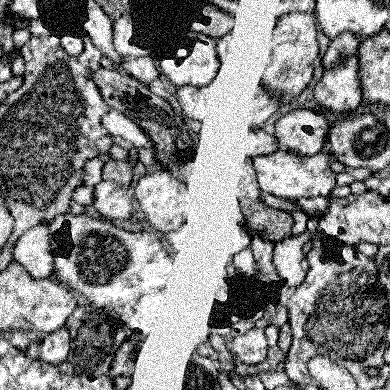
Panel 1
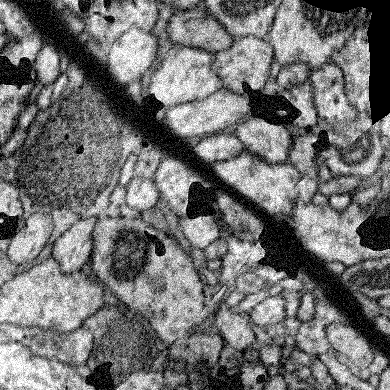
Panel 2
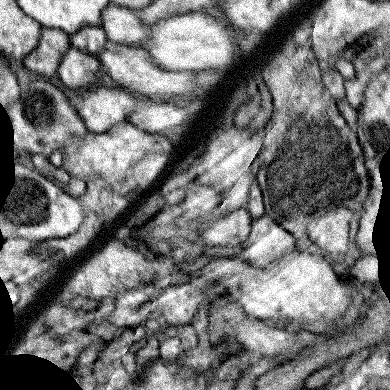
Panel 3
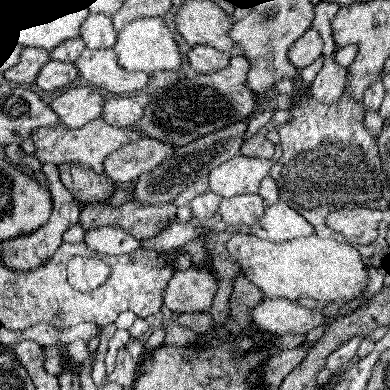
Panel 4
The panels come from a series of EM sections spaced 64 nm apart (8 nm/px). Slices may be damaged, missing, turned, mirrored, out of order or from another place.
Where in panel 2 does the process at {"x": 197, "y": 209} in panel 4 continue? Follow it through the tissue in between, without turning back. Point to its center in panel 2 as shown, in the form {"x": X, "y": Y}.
{"x": 201, "y": 230}

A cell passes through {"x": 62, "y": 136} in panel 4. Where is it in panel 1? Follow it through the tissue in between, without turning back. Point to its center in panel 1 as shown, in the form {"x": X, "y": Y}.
{"x": 284, "y": 175}

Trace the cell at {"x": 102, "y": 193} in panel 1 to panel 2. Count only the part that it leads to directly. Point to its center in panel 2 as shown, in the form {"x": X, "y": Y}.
{"x": 141, "y": 192}

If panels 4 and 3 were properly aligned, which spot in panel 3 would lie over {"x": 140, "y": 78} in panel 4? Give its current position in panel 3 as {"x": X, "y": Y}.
{"x": 178, "y": 79}

